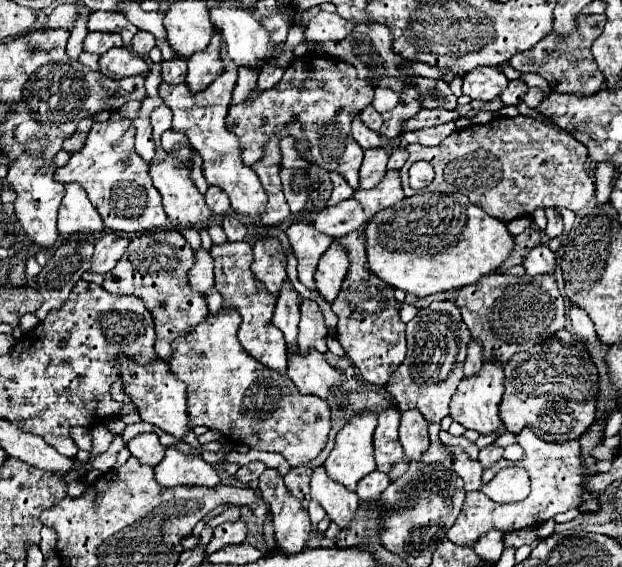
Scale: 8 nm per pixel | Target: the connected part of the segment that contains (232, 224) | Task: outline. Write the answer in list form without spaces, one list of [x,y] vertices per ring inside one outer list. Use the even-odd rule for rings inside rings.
[[[229,214],[223,218],[223,230],[227,234],[227,240],[235,242],[235,240],[243,240],[245,234],[247,234],[247,226],[245,222],[241,222],[237,216]]]

